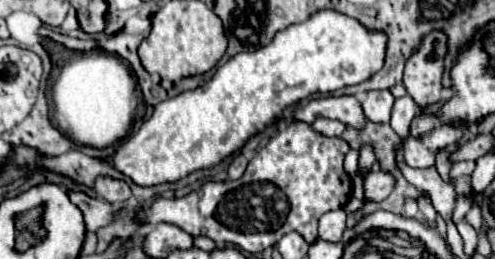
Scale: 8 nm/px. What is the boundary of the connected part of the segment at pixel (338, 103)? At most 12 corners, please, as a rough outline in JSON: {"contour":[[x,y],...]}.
{"contour":[[356,96],[314,98],[290,112],[312,124],[334,118],[362,130],[366,116]]}

